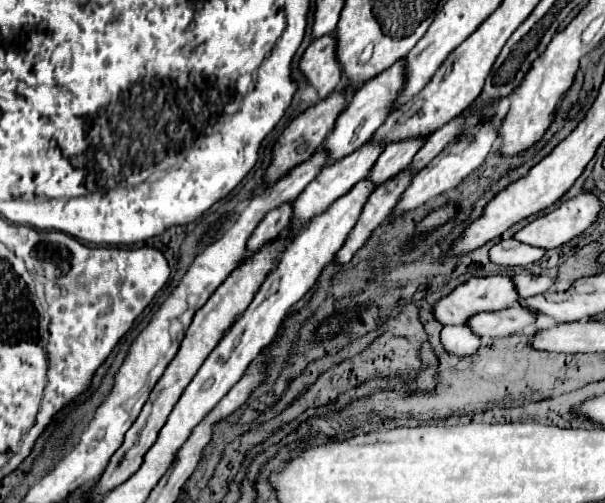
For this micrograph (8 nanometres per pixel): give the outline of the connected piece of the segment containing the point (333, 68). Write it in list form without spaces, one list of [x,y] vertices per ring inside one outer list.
[[[325,35],[313,41],[299,61],[299,71],[317,89],[319,99],[327,99],[341,83],[341,67],[335,57],[335,37]]]

